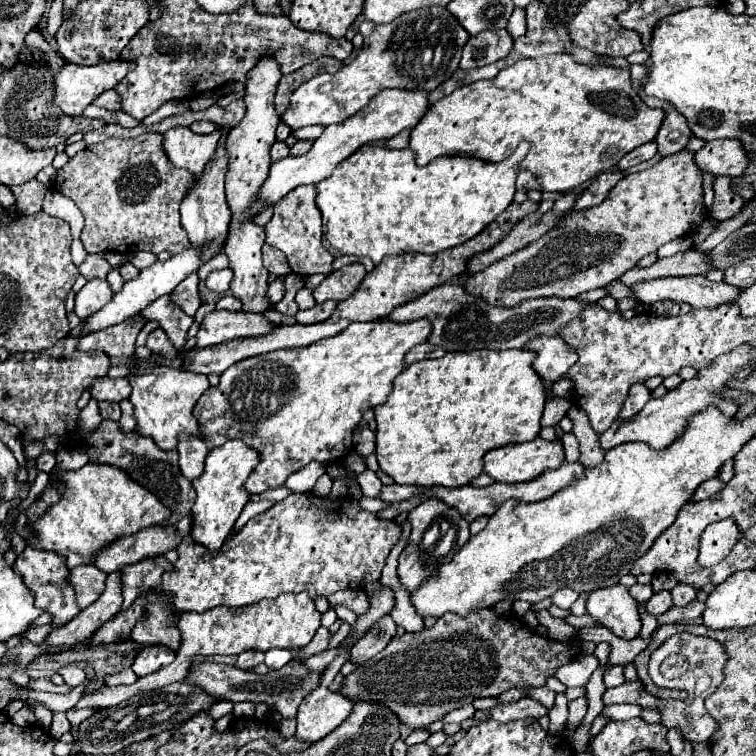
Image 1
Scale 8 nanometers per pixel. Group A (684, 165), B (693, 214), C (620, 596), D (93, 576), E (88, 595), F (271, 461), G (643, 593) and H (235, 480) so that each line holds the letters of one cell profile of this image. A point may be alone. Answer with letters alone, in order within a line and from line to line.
A B
C
D E
F
G
H

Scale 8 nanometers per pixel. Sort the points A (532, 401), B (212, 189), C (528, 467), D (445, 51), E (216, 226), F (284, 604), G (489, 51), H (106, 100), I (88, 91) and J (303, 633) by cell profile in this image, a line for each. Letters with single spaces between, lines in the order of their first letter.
A
B E
C
D
F J
G
H
I

